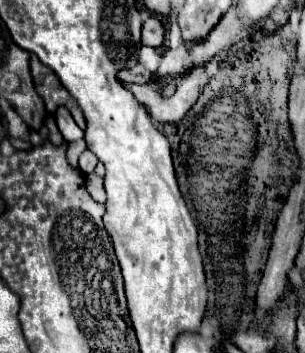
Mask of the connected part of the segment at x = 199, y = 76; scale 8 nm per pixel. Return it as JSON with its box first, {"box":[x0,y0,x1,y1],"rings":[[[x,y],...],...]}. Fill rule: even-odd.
{"box":[122,50,228,124],"rings":[[[228,50],[226,52],[222,52],[222,54],[218,54],[218,56],[214,56],[214,58],[210,58],[208,62],[204,62],[204,64],[194,64],[194,66],[190,66],[182,76],[178,76],[178,78],[172,78],[172,76],[168,76],[168,78],[152,78],[152,80],[148,80],[148,82],[144,82],[144,84],[136,84],[136,82],[122,82],[132,94],[134,94],[134,98],[146,108],[146,112],[150,112],[150,118],[154,120],[154,122],[158,122],[158,124],[178,124],[178,120],[180,118],[184,118],[186,114],[188,114],[188,110],[196,104],[196,100],[198,100],[198,96],[202,94],[202,88],[210,82],[210,78],[212,76],[216,76],[216,72],[220,70],[220,64],[224,64],[224,62],[228,62]],[[166,86],[174,86],[174,92],[170,94],[170,96],[164,96],[162,94],[162,90],[166,88]]]}

